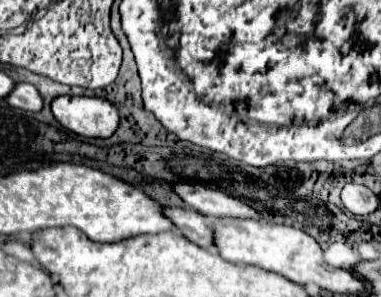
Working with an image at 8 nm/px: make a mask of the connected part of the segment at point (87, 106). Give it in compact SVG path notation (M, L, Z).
M58 96L50 104L56 120L86 138L108 138L118 128L118 110L102 98Z

